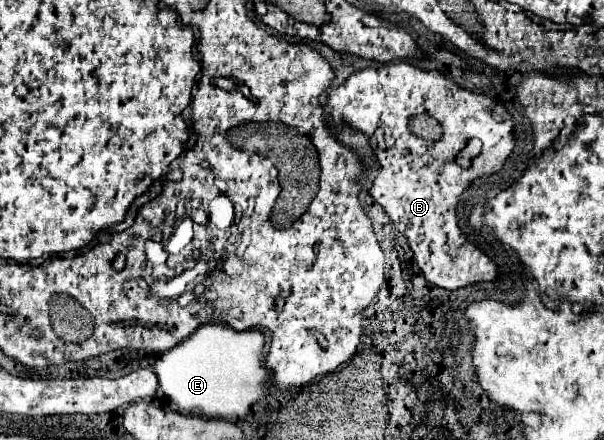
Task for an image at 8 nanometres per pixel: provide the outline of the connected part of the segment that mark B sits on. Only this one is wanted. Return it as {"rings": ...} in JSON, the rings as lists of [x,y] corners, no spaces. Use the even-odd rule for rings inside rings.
{"rings":[[[390,62],[380,68],[360,70],[340,88],[330,90],[326,112],[334,122],[346,122],[356,130],[362,130],[372,146],[378,144],[380,168],[370,188],[370,196],[386,210],[398,232],[406,236],[414,258],[430,284],[444,290],[458,290],[476,282],[492,282],[500,276],[498,266],[482,250],[466,242],[466,236],[458,226],[456,206],[462,192],[468,190],[476,178],[500,172],[514,150],[514,120],[502,104],[456,86],[450,76],[440,72],[420,70],[406,62]],[[384,98],[392,98],[390,108]],[[416,114],[436,118],[444,126],[444,136],[438,142],[414,136],[408,130],[408,120]],[[472,138],[482,140],[482,162],[460,168],[456,158]]]}

